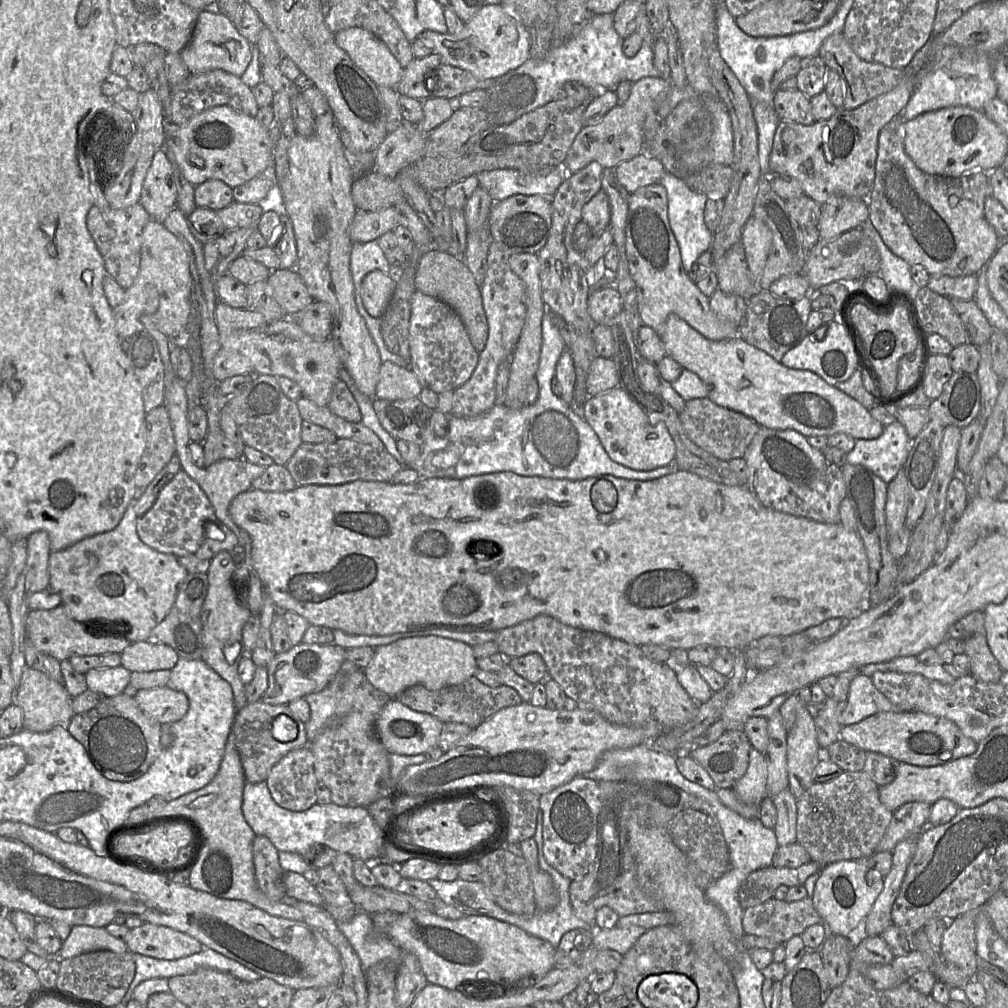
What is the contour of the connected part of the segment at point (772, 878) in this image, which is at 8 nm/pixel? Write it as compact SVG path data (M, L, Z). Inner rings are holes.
M810 861L798 868L768 867L751 873L740 885L738 899L745 910L773 898L775 890L781 886L803 885L811 875L822 870L821 864Z

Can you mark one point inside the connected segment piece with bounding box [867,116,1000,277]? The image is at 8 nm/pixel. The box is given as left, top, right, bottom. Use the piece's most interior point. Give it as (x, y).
(939, 222)

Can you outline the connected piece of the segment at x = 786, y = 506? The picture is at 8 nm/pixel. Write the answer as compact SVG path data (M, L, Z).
M760 427L743 458L748 467L746 486L762 505L821 523L840 523L839 506L846 497L841 467L828 461L800 432Z

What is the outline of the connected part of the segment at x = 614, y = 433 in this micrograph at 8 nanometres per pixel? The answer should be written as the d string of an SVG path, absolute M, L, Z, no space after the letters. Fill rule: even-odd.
M615 387L589 397L581 408L581 414L613 461L644 471L674 462L676 445L665 423L651 419L622 388Z

